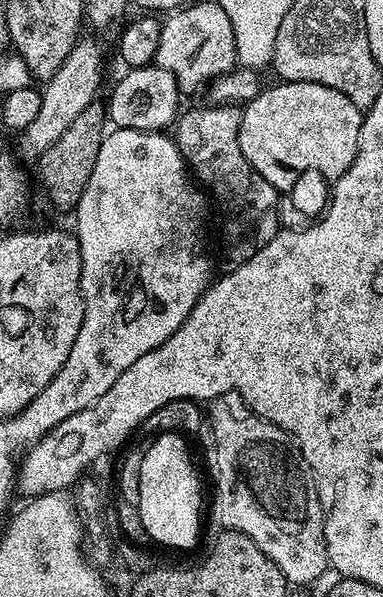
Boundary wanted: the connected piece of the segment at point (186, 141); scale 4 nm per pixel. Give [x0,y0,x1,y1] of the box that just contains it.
[173,104,281,266]

